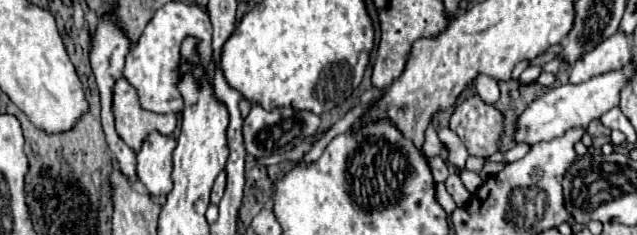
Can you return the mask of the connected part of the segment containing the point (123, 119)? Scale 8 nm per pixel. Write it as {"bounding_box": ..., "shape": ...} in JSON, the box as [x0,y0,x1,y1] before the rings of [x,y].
{"bounding_box":[113,78,177,152],"shape":[[[123,78],[117,80],[113,88],[113,112],[115,112],[115,126],[117,126],[121,140],[135,152],[141,148],[141,142],[145,142],[145,138],[151,132],[169,136],[173,134],[175,124],[177,124],[175,114],[161,116],[161,114],[143,110],[139,106],[137,92]]]}

